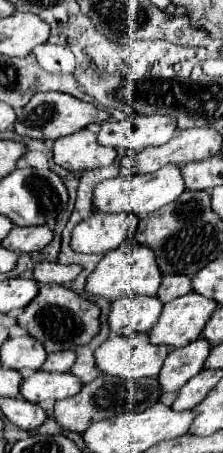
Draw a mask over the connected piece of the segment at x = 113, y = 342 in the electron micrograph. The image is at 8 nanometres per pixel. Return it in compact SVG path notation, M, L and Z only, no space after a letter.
M132 333L130 337L112 335L94 353L96 365L106 375L124 379L156 377L168 355L168 345L150 343L148 333Z

